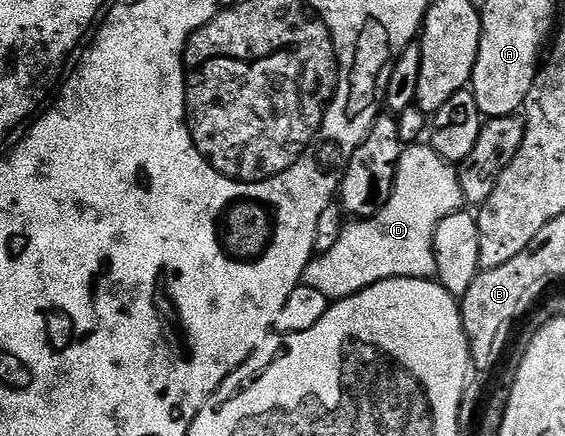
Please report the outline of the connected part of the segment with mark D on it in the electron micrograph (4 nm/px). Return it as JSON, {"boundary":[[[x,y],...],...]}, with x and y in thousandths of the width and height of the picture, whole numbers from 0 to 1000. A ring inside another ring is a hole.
{"boundary":[[[759,330],[713,339],[699,392],[697,433],[660,498],[628,505],[607,523],[588,576],[561,583],[538,628],[538,649],[582,686],[621,681],[696,635],[770,633],[768,532],[788,498],[819,477],[811,388],[772,356]]]}

